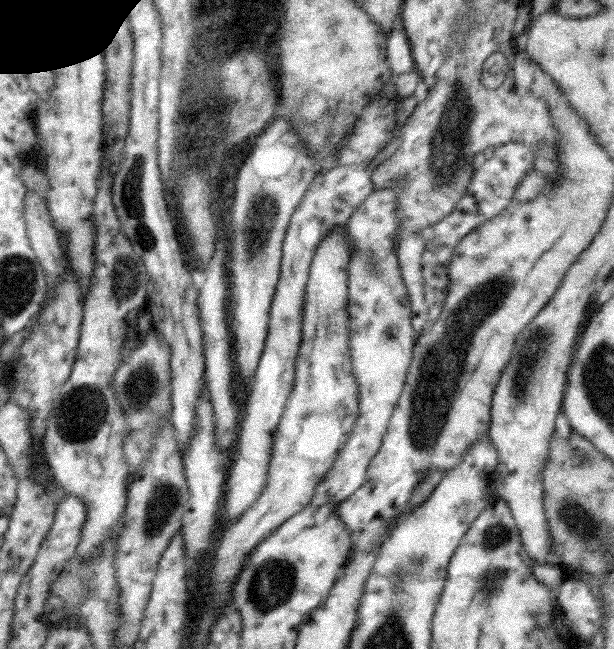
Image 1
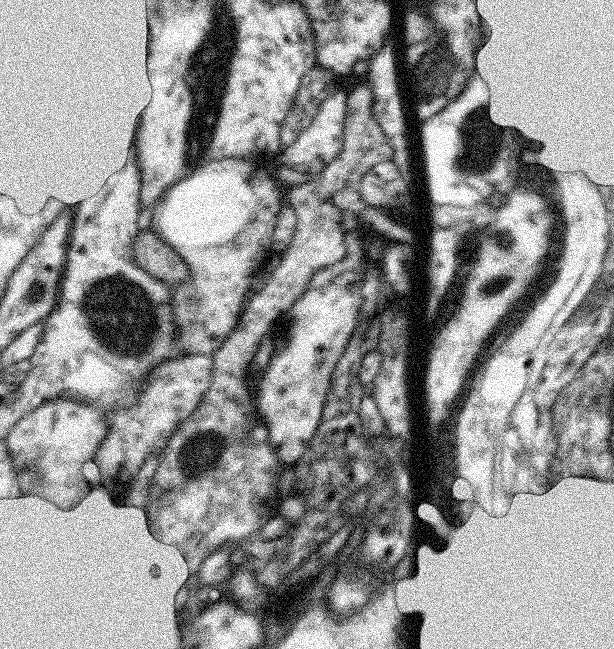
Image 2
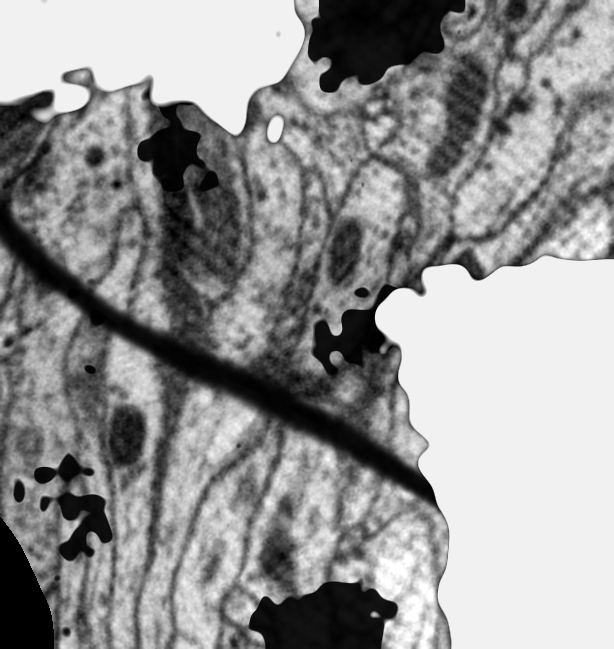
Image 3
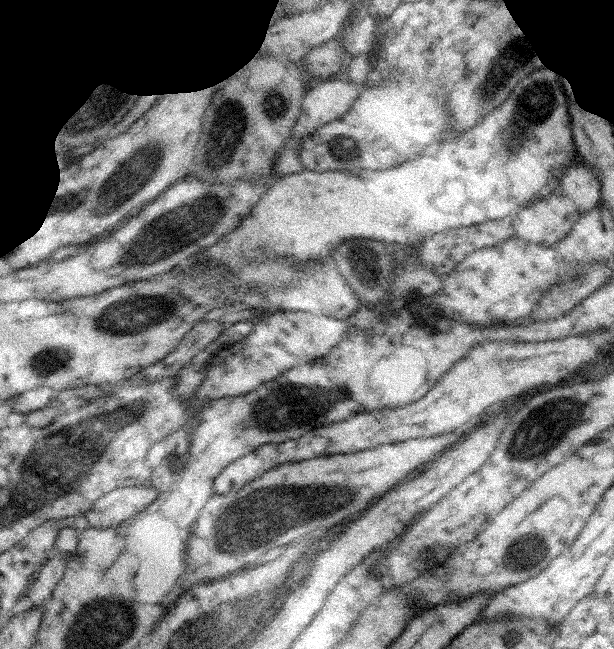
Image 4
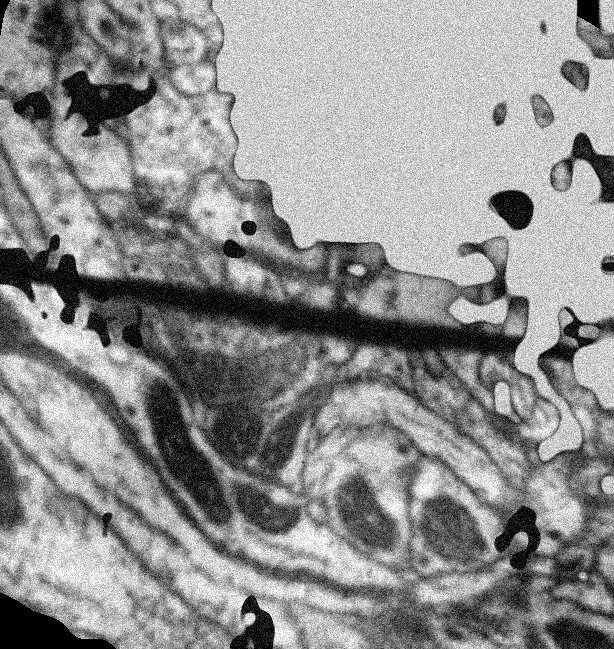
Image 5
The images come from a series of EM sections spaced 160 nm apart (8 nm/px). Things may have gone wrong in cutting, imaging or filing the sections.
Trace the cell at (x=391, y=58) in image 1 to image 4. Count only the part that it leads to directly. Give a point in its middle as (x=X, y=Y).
(x=50, y=574)

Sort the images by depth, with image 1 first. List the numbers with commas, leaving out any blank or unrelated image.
1, 4, 3, 2, 5

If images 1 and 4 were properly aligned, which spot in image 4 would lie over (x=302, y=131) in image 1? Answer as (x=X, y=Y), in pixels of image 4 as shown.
(x=165, y=562)

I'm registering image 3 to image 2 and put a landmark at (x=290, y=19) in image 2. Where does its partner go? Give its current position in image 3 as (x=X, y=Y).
(x=415, y=573)

